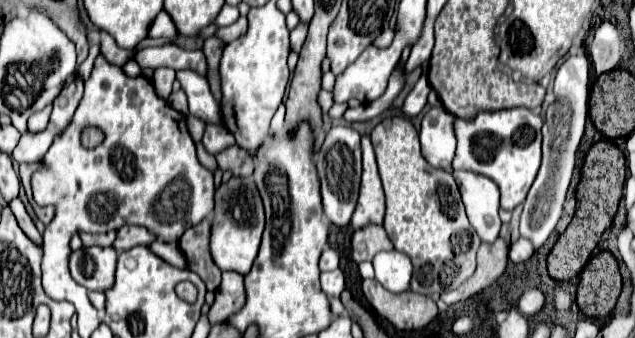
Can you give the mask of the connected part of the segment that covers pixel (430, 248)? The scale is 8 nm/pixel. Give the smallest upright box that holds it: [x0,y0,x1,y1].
[371,116,481,296]

